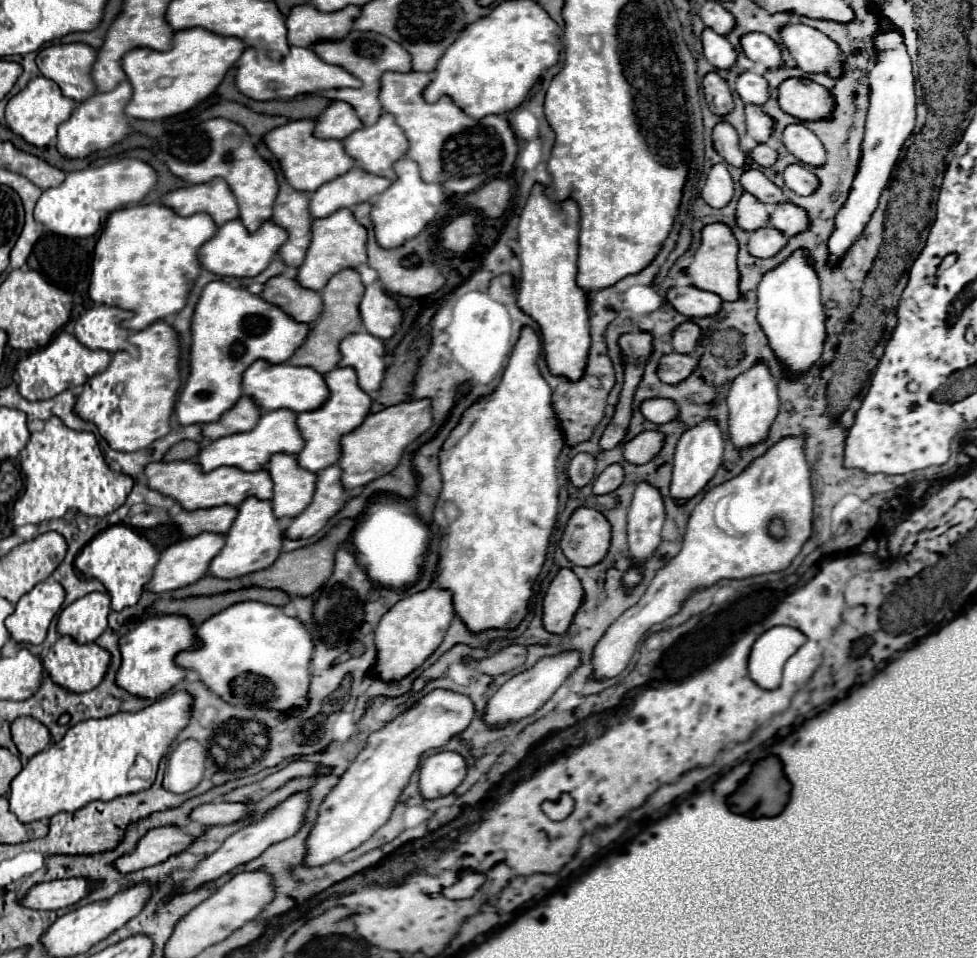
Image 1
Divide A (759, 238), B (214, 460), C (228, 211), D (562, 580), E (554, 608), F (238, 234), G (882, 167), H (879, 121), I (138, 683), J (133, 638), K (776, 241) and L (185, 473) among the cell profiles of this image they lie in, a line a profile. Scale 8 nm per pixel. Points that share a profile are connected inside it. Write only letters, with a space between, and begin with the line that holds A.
A K
B
C
D E
F
G H
I J
L

